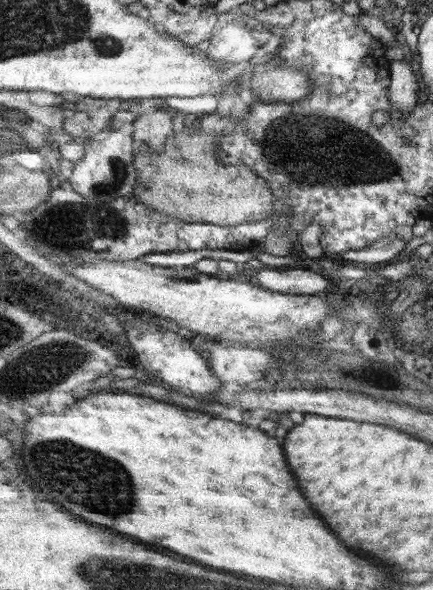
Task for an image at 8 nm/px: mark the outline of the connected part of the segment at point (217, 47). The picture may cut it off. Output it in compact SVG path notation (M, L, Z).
M237 20L229 21L216 29L215 37L209 40L207 55L220 62L249 62L252 55L256 55L256 51L262 47L262 43L254 36L257 32Z

